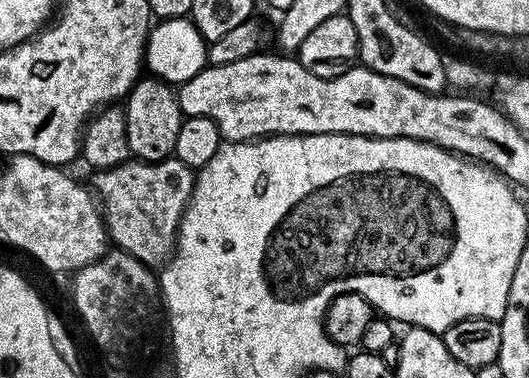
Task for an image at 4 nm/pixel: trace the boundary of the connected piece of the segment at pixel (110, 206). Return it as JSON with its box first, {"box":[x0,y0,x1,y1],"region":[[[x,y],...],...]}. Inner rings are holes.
{"box":[99,155,194,267],"region":[[[173,155],[165,161],[129,159],[118,167],[99,170],[99,202],[107,236],[117,250],[134,255],[144,265],[160,267],[171,258],[184,208],[192,198],[194,169]]]}

